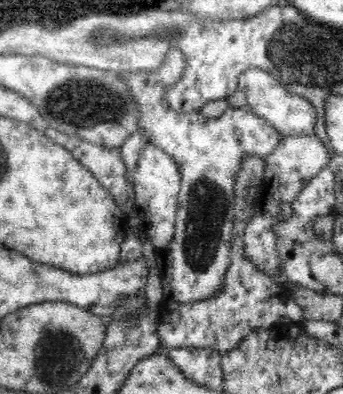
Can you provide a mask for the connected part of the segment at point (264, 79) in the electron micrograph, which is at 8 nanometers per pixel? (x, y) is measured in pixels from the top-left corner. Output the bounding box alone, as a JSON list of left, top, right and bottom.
[238,72,317,136]

